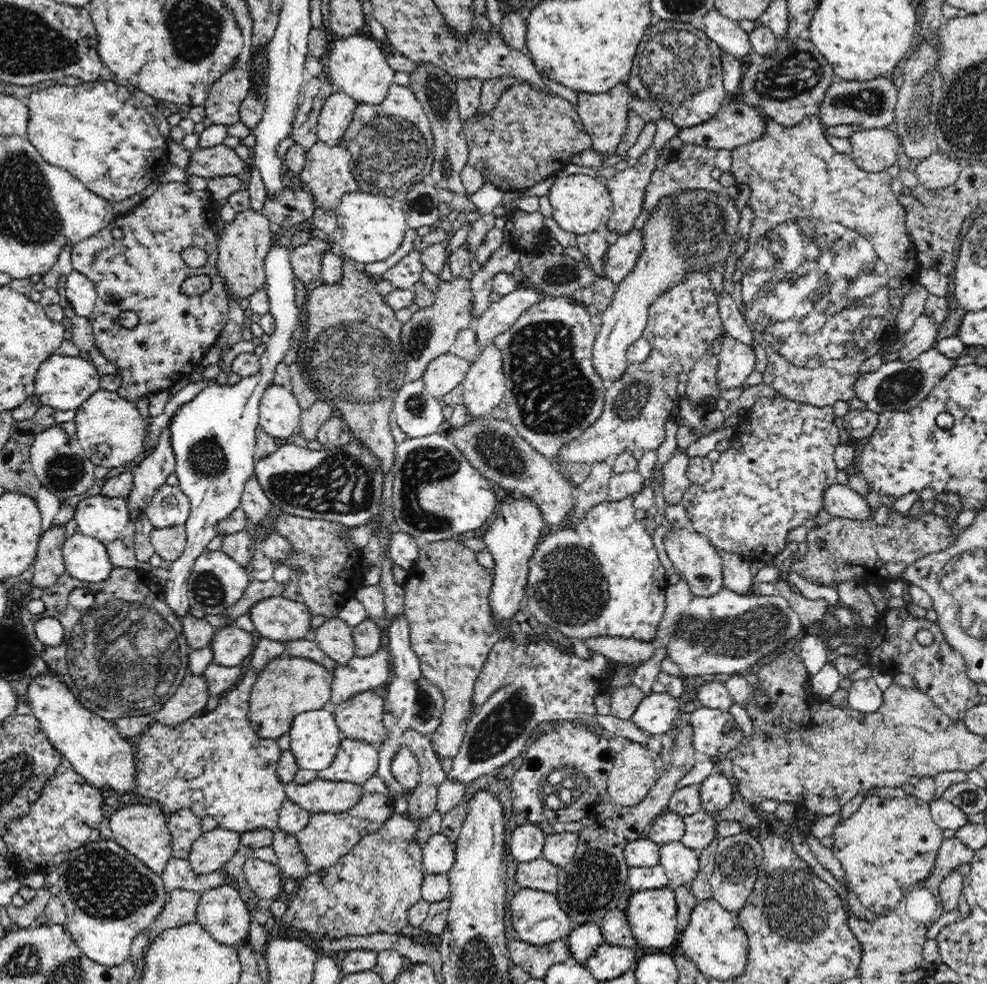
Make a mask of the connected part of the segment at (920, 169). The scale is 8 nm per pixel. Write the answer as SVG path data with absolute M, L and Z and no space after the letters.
M936 152L929 158L915 163L912 170L920 185L936 191L952 187L959 180L962 167L963 163Z

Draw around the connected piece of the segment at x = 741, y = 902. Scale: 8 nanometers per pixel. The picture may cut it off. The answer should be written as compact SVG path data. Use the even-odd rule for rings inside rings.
M747 831L730 837L718 834L714 843L717 849L715 867L714 874L711 874L709 880L713 900L724 909L738 913L745 908L754 890L756 873L760 871L760 864L763 861L763 846L758 842L757 837L751 836Z

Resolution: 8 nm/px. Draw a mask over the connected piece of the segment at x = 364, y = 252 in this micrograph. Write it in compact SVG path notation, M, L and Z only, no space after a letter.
M370 192L344 194L334 216L338 226L330 237L340 244L344 255L359 265L388 258L402 244L410 228L401 202L390 196Z

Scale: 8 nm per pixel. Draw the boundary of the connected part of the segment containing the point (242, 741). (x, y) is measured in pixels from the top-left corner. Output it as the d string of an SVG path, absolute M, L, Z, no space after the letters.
M253 671L246 672L226 696L219 696L220 703L212 712L205 711L200 717L172 726L153 720L141 734L135 748L138 770L136 791L153 800L154 804L166 806L172 813L190 809L200 818L214 817L226 829L241 833L261 828L276 829L280 809L287 797L285 783L277 772L283 750L276 739L262 738L248 718L251 695L258 678L259 675Z

